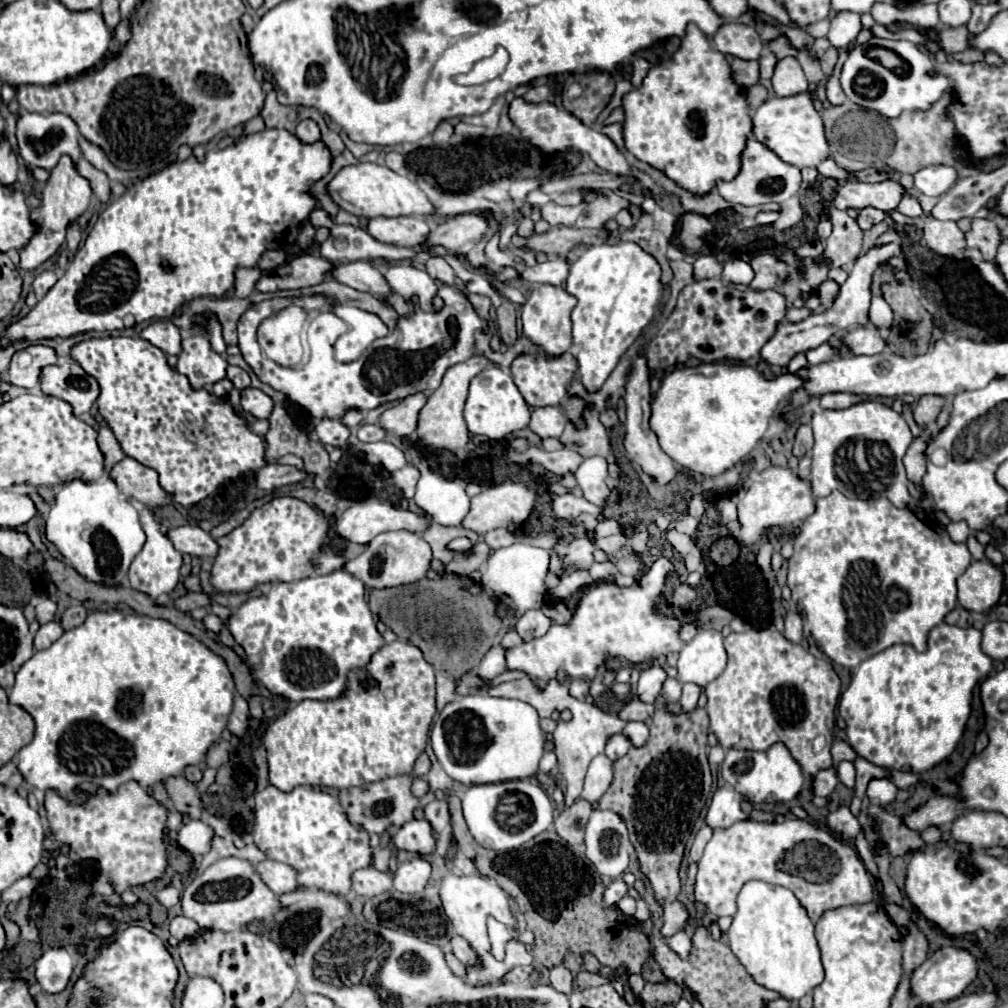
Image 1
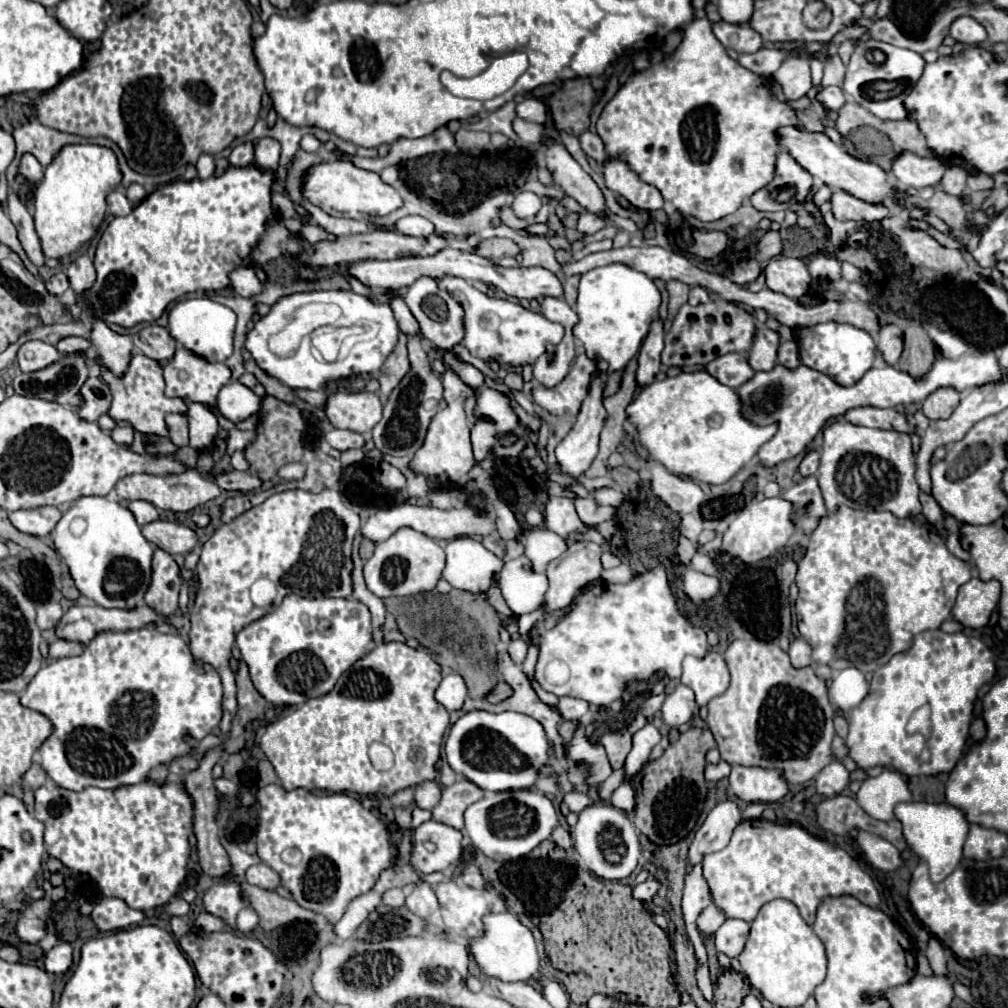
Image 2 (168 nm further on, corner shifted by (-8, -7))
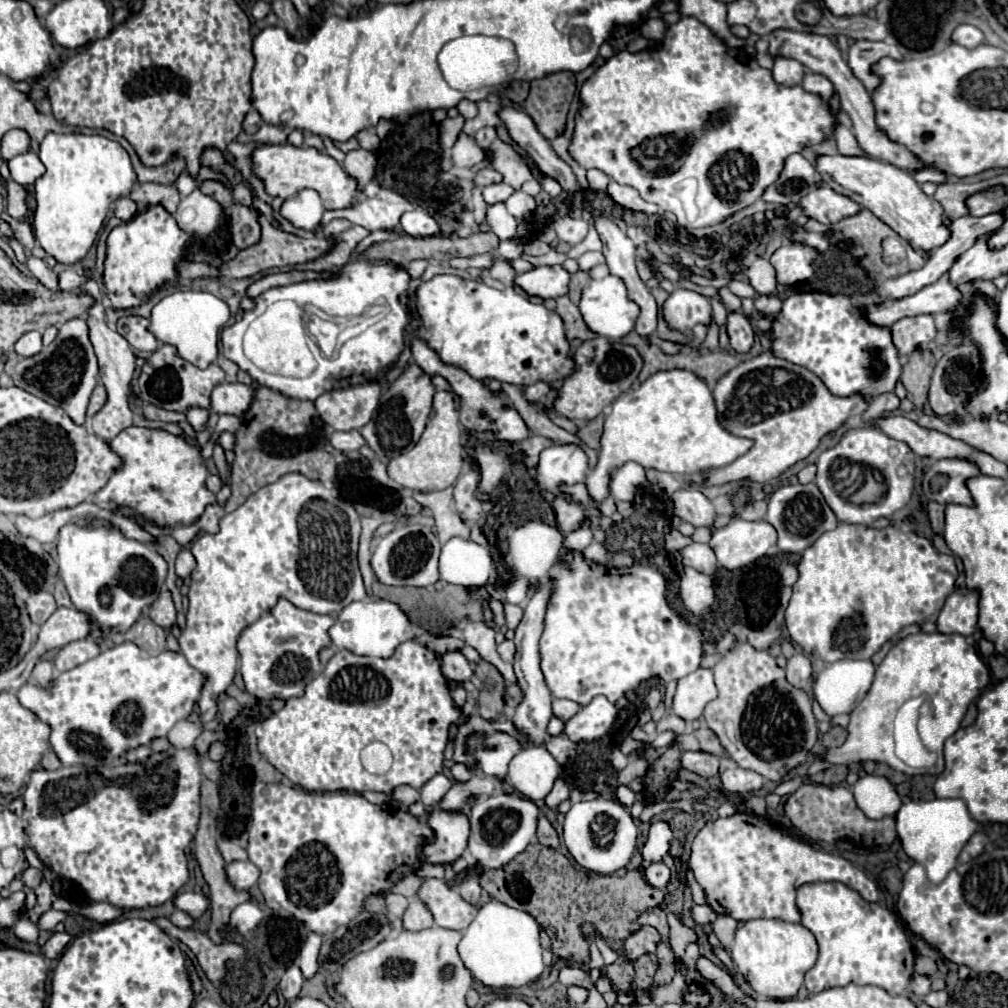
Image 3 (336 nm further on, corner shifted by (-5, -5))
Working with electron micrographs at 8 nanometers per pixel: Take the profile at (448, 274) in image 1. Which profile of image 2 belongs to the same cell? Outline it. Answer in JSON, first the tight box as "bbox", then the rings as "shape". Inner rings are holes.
{"bbox":[438,275,564,365],"shape":[[[444,275],[442,279],[438,279],[438,287],[440,289],[448,289],[448,293],[462,303],[466,317],[466,337],[462,341],[462,345],[476,357],[488,361],[492,357],[496,357],[502,365],[526,365],[526,363],[534,363],[546,349],[546,343],[558,343],[564,335],[562,325],[552,323],[548,319],[544,319],[540,313],[534,313],[530,309],[524,309],[522,305],[504,301],[504,299],[496,299],[496,297],[488,297],[484,293],[480,293],[478,289],[474,289],[472,285],[468,285],[464,279],[460,277],[452,277],[452,275]]]}

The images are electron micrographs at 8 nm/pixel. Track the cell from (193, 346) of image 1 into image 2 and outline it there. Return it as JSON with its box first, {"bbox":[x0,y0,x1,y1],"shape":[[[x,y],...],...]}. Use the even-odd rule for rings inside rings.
{"bbox":[164,345,232,405],"shape":[[[178,345],[174,359],[164,363],[164,379],[168,397],[214,405],[220,389],[232,381],[232,373],[226,363],[204,363]]]}

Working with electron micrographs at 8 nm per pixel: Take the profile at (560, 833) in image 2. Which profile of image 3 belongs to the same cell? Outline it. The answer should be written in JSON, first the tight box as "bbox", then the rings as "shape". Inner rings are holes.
{"bbox":[537,815,559,849],"shape":[[[541,815],[539,821],[537,821],[537,839],[539,839],[541,845],[553,847],[553,849],[559,847],[559,837],[557,837],[553,825],[551,825],[551,823],[547,821],[547,817],[543,817],[543,815]]]}

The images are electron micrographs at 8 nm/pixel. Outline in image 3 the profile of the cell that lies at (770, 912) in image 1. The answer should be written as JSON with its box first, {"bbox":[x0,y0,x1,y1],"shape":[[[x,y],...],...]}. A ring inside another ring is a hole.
{"bbox":[731,919,817,999],"shape":[[[751,919],[737,929],[731,959],[757,995],[767,999],[793,999],[803,985],[803,975],[817,961],[817,941],[799,923]]]}

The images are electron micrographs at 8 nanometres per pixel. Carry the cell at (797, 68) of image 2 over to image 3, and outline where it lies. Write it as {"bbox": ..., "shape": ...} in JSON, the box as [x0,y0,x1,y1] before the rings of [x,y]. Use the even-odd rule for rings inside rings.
{"bbox":[773,57,805,85],"shape":[[[775,57],[775,65],[773,65],[773,79],[781,85],[799,85],[803,81],[805,75],[805,67],[795,61],[795,59],[787,59],[787,57]]]}

